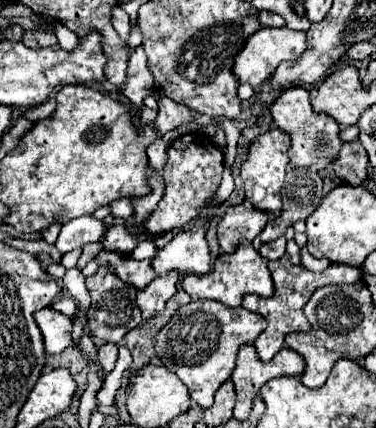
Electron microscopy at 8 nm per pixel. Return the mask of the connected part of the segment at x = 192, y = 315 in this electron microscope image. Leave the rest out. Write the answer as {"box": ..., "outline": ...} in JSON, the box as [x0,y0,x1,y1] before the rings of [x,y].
{"box":[154,301,266,407],"outline":[[[192,301],[180,307],[172,319],[154,337],[154,349],[160,361],[176,373],[188,387],[192,401],[200,407],[214,403],[218,387],[230,379],[236,367],[236,353],[240,345],[254,343],[266,329],[266,319],[242,307],[226,307],[220,301]]]}

